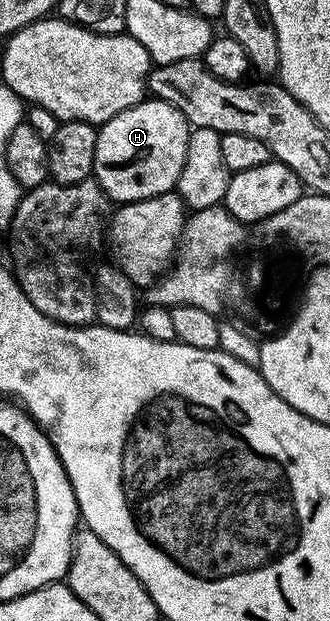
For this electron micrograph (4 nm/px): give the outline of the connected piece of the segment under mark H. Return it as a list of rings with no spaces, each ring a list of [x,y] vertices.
[[[144,99],[138,101],[133,107],[129,107],[125,111],[121,111],[117,115],[113,115],[113,119],[104,121],[98,126],[99,134],[97,135],[97,151],[93,151],[93,167],[95,168],[93,177],[99,182],[103,192],[111,198],[115,203],[130,203],[132,201],[144,201],[145,199],[153,199],[160,197],[166,193],[172,192],[179,184],[179,176],[181,175],[181,167],[185,167],[185,151],[189,151],[189,135],[192,126],[188,125],[185,115],[181,115],[181,111],[177,111],[177,107],[173,107],[169,103],[158,99]]]

